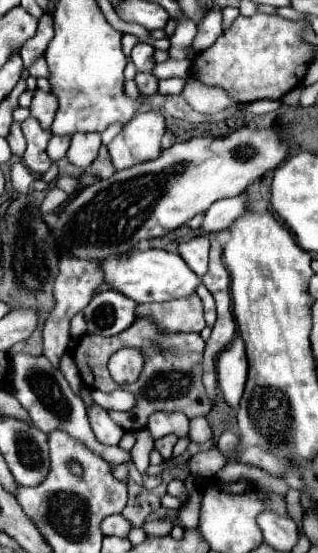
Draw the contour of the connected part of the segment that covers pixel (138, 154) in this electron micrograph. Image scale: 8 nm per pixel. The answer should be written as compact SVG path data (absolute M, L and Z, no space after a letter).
M157 111L137 113L123 131L107 145L117 171L135 163L149 161L161 153L161 137L165 133L165 117Z

